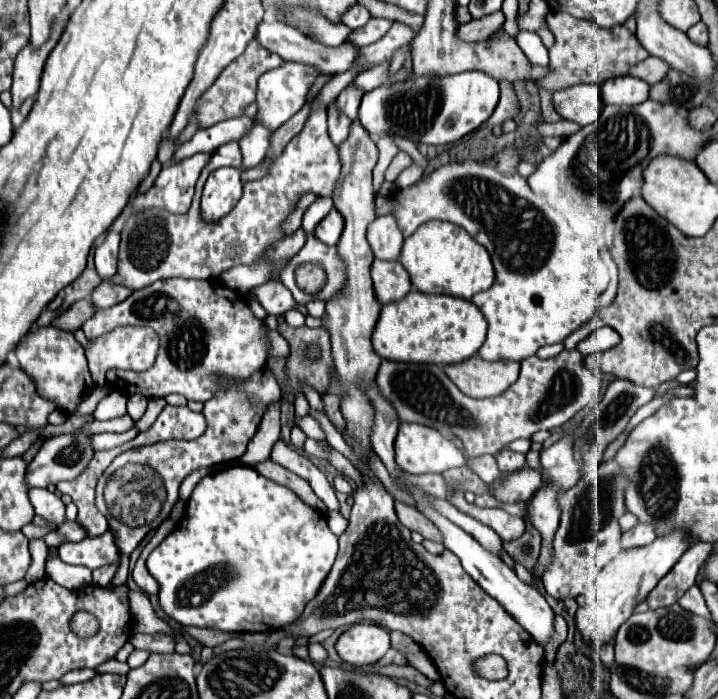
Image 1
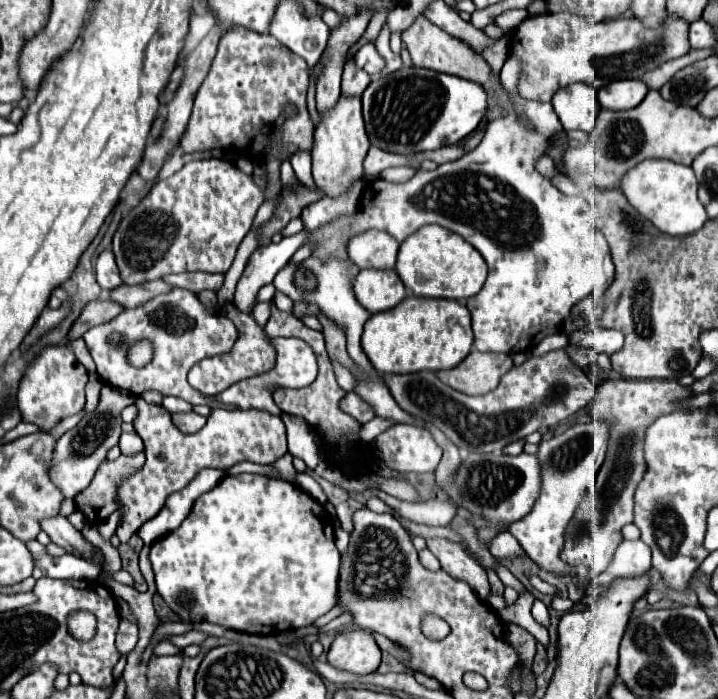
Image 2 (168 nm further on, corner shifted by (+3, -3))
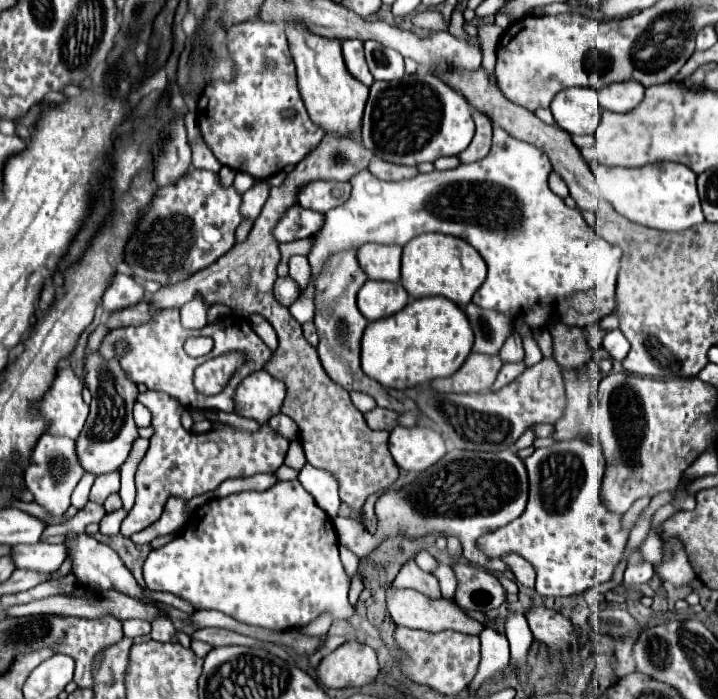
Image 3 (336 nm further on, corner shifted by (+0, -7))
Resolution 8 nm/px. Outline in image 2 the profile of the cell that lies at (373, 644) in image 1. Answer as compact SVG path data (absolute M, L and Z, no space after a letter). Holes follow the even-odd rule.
M353 629L339 633L333 639L327 659L337 669L367 675L377 671L381 663L381 649L371 633L365 629Z

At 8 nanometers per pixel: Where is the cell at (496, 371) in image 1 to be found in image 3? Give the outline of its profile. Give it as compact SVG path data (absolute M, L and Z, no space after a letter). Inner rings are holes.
M470 353L452 377L434 379L430 387L438 393L484 393L496 381L500 367L502 361L498 355Z

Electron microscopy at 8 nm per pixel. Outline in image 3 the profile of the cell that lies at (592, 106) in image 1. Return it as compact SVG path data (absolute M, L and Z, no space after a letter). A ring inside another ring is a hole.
M570 87L556 93L550 111L556 125L570 135L594 135L600 123L600 103L592 87Z

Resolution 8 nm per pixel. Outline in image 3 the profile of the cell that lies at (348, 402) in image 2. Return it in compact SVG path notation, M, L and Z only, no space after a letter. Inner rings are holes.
M376 407L374 411L364 415L370 429L382 429L382 431L392 431L394 427L398 427L398 417L400 415L396 411L382 409L382 407Z

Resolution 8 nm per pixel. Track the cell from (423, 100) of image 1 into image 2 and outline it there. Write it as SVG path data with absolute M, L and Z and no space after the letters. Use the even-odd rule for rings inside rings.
M409 67L371 81L363 93L363 119L373 145L391 153L413 155L465 139L485 117L487 105L489 93L475 81Z

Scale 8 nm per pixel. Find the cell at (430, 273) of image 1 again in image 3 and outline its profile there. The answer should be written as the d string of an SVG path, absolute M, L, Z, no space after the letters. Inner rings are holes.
M422 233L408 241L402 251L402 287L412 297L442 295L452 303L464 307L472 301L472 295L486 279L486 263L482 255L464 239L442 235L442 233Z

